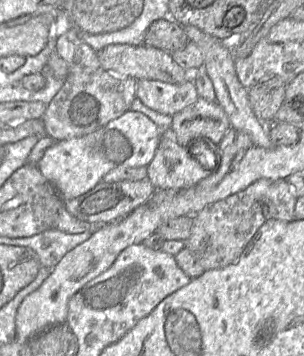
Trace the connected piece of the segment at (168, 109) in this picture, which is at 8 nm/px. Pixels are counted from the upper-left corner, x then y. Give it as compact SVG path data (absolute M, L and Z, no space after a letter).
M142 79L138 80L136 84L136 97L144 105L158 113L169 116L177 114L199 98L192 79L182 84Z

